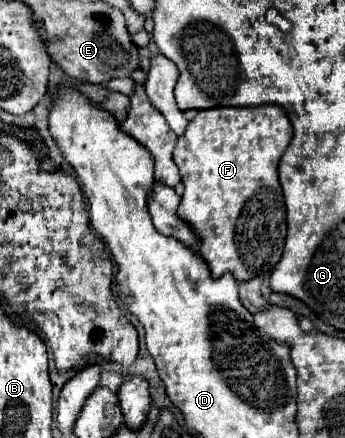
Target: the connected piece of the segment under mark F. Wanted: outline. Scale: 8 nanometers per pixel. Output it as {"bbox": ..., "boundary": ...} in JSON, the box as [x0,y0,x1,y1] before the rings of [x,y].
{"bbox":[173,105,293,281],"boundary":[[[279,105],[263,107],[213,107],[203,109],[187,125],[185,133],[179,137],[173,151],[173,161],[181,171],[181,181],[185,193],[179,205],[179,217],[189,221],[195,233],[201,237],[199,253],[207,261],[211,273],[221,277],[223,273],[233,273],[241,281],[249,281],[257,275],[269,273],[281,259],[283,235],[287,235],[285,221],[285,201],[277,177],[277,163],[293,137],[293,127]]]}

